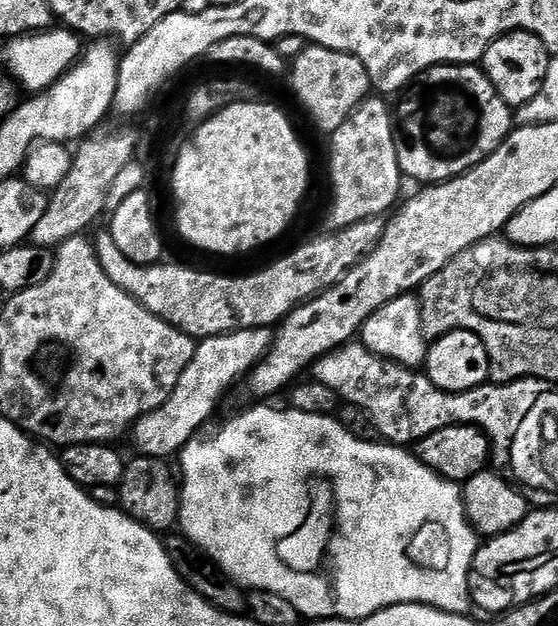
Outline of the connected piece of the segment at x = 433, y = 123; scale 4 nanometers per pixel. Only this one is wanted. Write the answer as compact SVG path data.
M440 64L436 68L429 68L402 98L398 108L396 104L394 125L398 165L402 168L403 177L423 180L421 183L426 186L463 176L481 160L491 156L512 130L512 109L506 105L504 98L500 98L500 94L496 94L492 82L481 67L473 64Z

